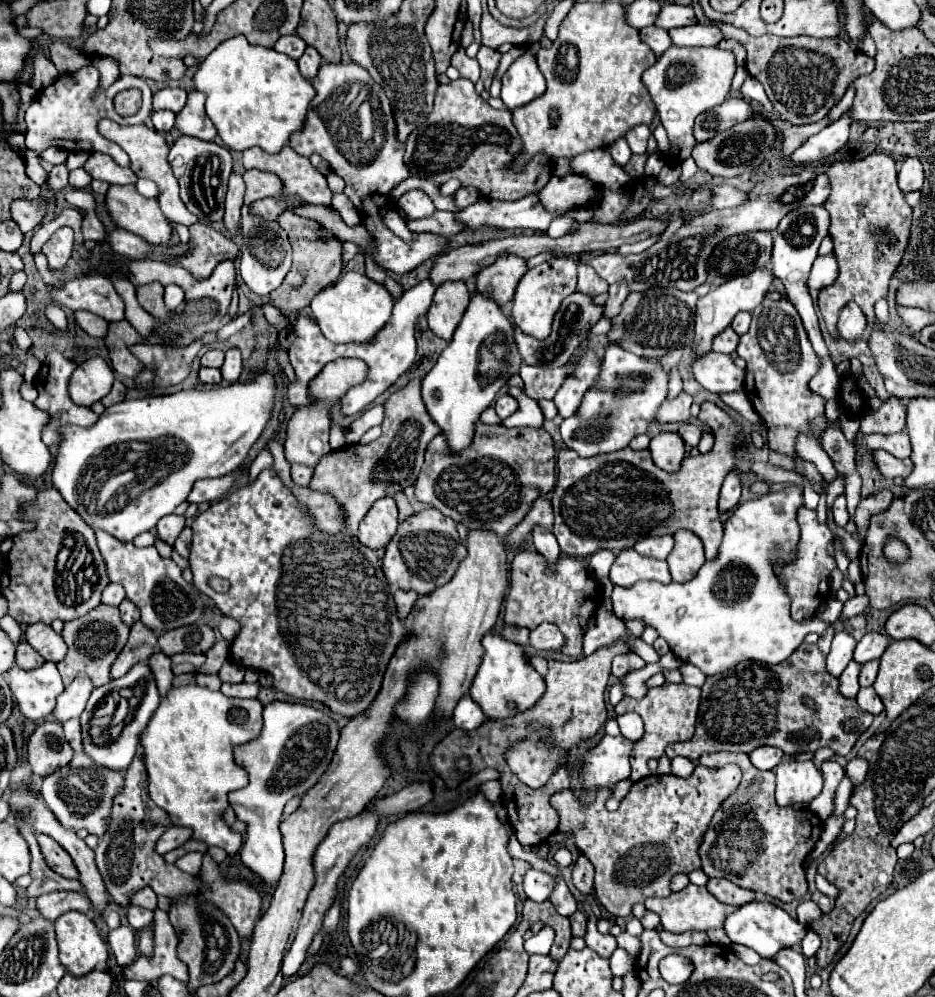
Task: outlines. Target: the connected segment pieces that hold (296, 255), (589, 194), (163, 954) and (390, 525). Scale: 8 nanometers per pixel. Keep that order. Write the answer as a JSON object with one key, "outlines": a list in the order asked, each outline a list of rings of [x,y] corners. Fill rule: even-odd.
{"outlines":[[[[292,211],[282,213],[278,217],[278,223],[288,234],[293,249],[293,261],[286,279],[270,295],[270,299],[276,307],[280,307],[280,311],[300,311],[306,305],[310,305],[310,301],[316,293],[320,293],[324,287],[332,285],[340,277],[340,273],[342,273],[342,261],[340,261],[342,243],[330,233],[328,235],[330,239],[324,241],[324,245],[316,245],[316,221],[298,217]]],[[[554,175],[540,191],[540,201],[548,211],[566,211],[572,207],[594,205],[600,197],[600,187],[580,175]]],[[[156,909],[154,913],[154,955],[152,957],[138,957],[130,967],[122,971],[122,977],[136,979],[136,981],[156,981],[162,975],[172,975],[178,981],[188,981],[188,969],[178,959],[176,947],[178,937],[174,927],[168,921],[168,913]]],[[[384,497],[372,505],[360,521],[358,539],[370,549],[382,549],[392,539],[398,527],[398,507],[392,497]]]]}

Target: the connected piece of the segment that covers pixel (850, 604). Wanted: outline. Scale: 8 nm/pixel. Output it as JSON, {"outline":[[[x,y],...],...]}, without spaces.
{"outline":[[[856,595],[856,597],[852,597],[852,599],[848,599],[846,601],[846,605],[844,605],[844,609],[842,609],[842,617],[856,617],[856,615],[860,615],[860,613],[864,613],[864,609],[870,605],[870,599],[868,599],[868,595]]]}

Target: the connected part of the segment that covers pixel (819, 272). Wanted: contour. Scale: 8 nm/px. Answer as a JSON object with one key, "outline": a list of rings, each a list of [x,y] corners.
{"outline":[[[818,255],[810,277],[808,277],[808,289],[824,289],[828,285],[832,285],[838,277],[838,265],[836,265],[836,257],[834,255]]]}

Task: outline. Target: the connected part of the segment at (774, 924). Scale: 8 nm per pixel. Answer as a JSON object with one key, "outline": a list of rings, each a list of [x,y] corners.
{"outline":[[[752,901],[752,903],[742,905],[738,911],[730,913],[724,919],[722,929],[730,937],[732,943],[750,947],[764,959],[772,959],[780,949],[800,943],[804,939],[804,935],[806,935],[806,927],[802,923],[798,923],[784,909],[780,909],[780,907],[776,907],[776,905],[768,903],[768,901]]]}

